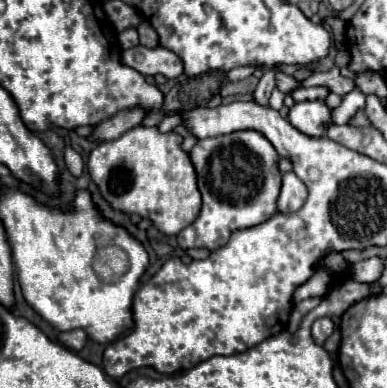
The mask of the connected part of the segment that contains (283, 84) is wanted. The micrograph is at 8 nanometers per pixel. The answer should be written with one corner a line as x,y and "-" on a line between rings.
276,68
276,82
278,82
278,88
282,92
290,92
290,90
296,90
298,88
298,82
292,78
292,76
286,76
282,70

